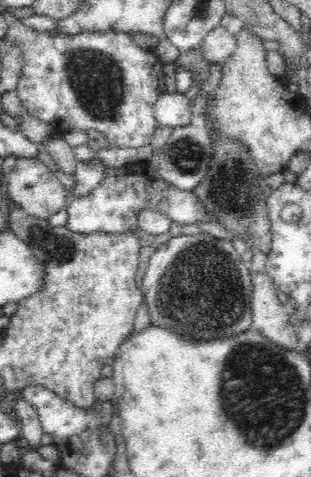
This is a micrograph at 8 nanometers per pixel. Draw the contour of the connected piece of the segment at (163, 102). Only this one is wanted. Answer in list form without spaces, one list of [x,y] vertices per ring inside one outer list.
[[[161,93],[156,99],[154,113],[162,125],[175,126],[190,124],[192,117],[190,103],[185,95]]]

